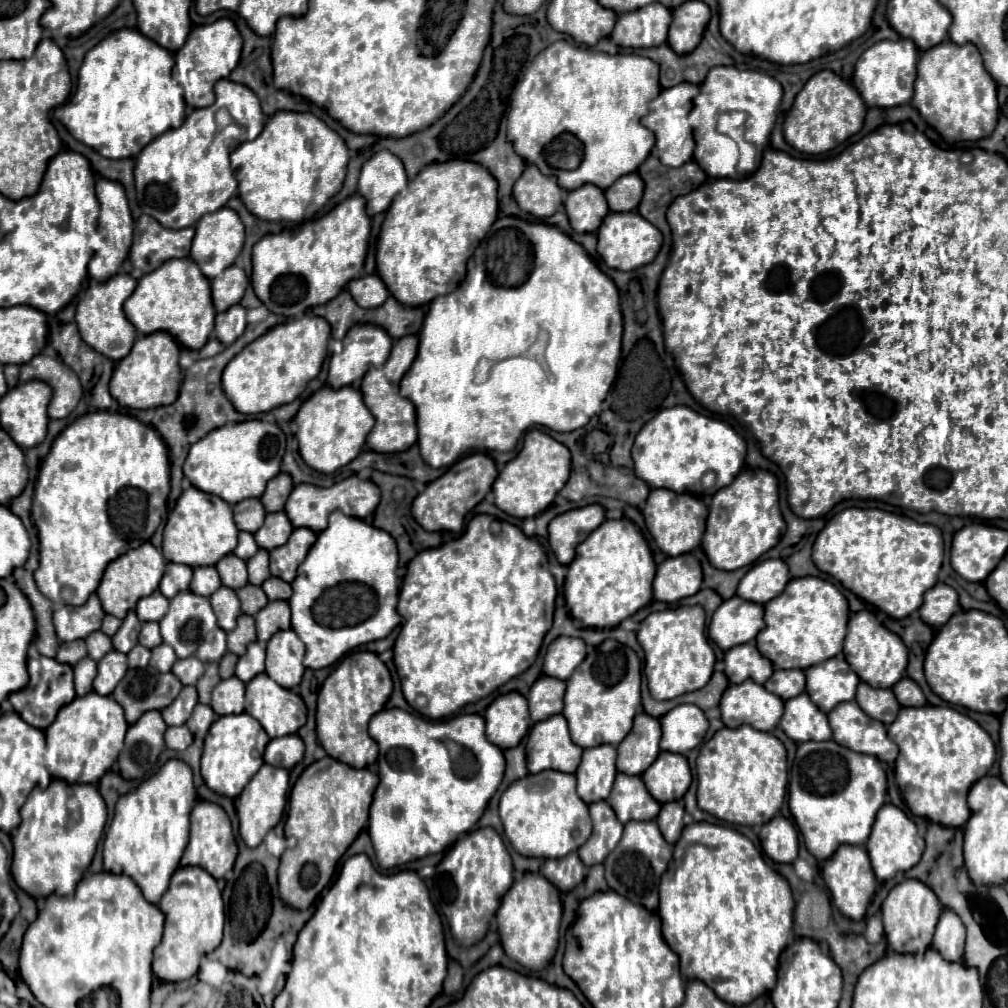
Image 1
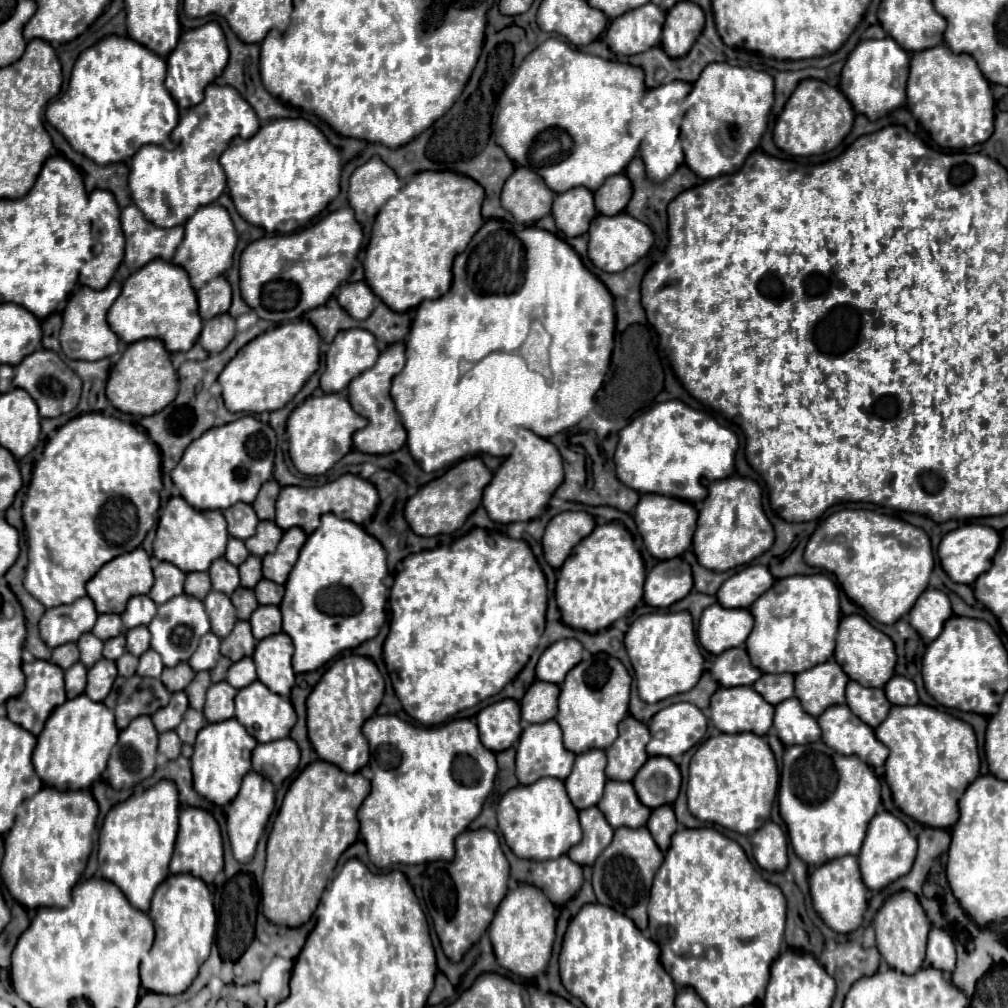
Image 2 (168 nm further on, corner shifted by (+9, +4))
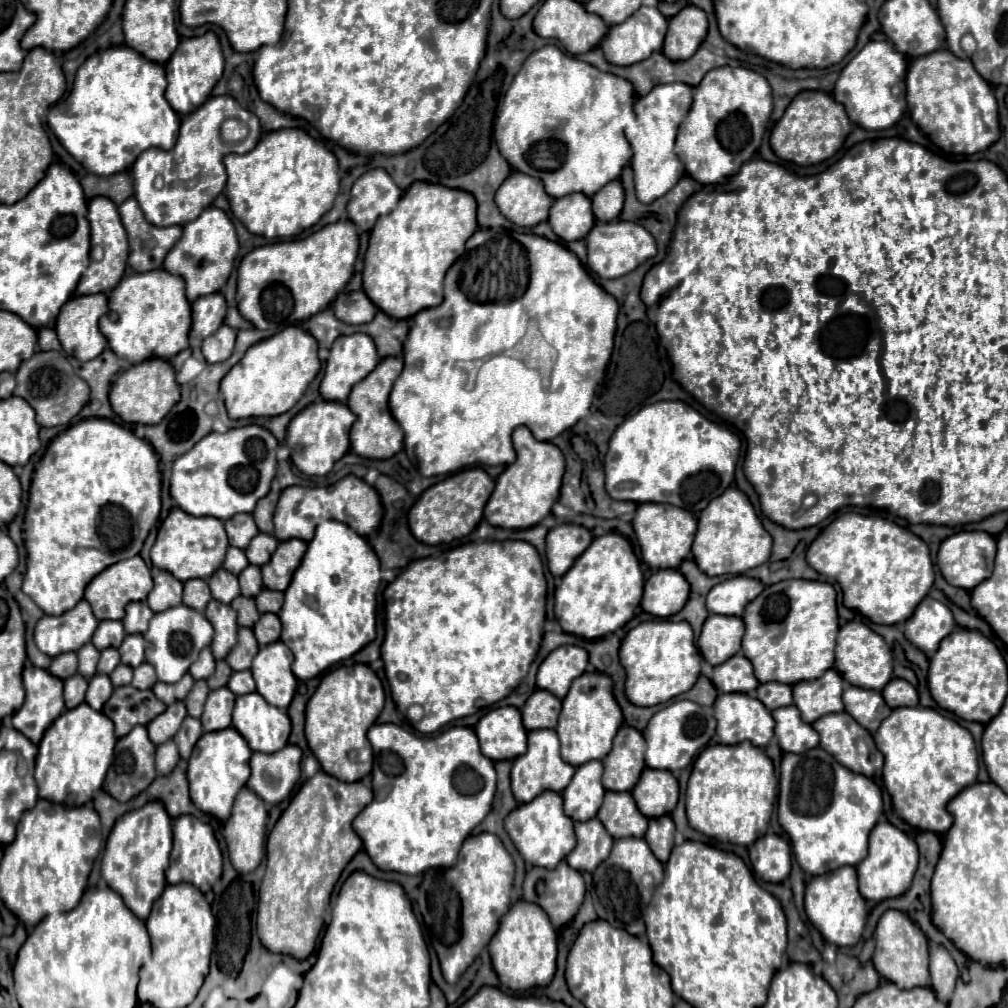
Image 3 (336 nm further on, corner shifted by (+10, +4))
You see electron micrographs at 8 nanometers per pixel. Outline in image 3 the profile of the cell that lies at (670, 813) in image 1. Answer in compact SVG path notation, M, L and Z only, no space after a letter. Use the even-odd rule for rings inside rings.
M661 816L661 818L651 818L649 820L649 830L645 834L645 840L649 844L649 848L653 850L655 858L659 862L667 862L671 848L673 848L673 834L675 834L675 824L669 816Z

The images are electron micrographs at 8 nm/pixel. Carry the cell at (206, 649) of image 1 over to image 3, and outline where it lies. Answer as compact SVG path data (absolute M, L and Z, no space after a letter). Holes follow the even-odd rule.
M205 648L205 650L201 650L199 660L191 666L189 674L191 674L195 680L207 680L213 672L215 672L215 658L213 658L213 654L211 654L211 648Z

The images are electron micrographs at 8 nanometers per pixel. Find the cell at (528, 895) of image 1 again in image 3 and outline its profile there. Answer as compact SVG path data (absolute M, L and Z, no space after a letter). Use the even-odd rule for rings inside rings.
M525 900L515 902L509 908L509 914L501 918L501 926L487 948L491 954L493 970L497 972L501 984L511 990L529 990L537 986L545 988L553 980L557 958L557 932L553 930L541 906L533 906Z

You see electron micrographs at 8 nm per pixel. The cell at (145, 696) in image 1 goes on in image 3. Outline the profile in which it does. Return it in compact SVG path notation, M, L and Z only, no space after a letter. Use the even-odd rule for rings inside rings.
M119 686L103 706L103 714L115 724L117 738L129 734L137 724L147 726L153 718L165 712L165 704L155 698L151 690L137 690L133 686Z

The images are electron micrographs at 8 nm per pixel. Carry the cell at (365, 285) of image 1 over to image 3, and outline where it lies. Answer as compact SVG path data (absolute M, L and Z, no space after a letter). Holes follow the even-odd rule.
M363 290L339 294L333 308L335 308L337 320L341 320L345 324L353 324L353 326L367 324L377 314L377 308L373 306L373 302L369 302L369 298Z

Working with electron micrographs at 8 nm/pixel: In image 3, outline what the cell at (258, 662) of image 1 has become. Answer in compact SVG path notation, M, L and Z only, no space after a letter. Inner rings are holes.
M249 670L233 672L233 676L231 676L227 688L233 690L233 694L237 694L237 696L251 694L251 692L255 692L255 680L253 680L253 676L251 676Z

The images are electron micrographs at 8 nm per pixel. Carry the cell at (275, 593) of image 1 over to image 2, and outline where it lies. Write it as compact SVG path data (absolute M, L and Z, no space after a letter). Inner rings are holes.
M260 580L254 588L254 594L258 598L260 604L274 604L278 606L282 602L282 594L284 594L284 586L282 584L276 584L272 580Z

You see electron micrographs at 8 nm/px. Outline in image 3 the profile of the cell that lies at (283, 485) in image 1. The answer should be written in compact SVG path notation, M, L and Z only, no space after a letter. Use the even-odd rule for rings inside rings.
M271 490L265 498L259 500L259 504L253 512L253 518L255 518L259 532L273 534L273 512L275 512L277 500L279 500L279 492L275 492L275 490Z

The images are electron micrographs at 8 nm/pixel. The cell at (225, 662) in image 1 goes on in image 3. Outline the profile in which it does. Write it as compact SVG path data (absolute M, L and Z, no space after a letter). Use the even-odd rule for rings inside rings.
M219 660L219 662L217 662L217 670L215 670L215 674L213 674L213 676L207 680L209 688L211 688L211 690L223 688L223 686L229 682L231 674L233 674L233 670L229 668L229 664L227 664L225 660Z

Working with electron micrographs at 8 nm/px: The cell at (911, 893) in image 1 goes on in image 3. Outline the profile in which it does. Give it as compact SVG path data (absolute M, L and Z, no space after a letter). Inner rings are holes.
M887 910L875 928L875 954L873 954L873 966L879 972L881 978L887 982L893 982L895 986L903 990L929 986L929 954L927 954L927 938L921 932L921 928L903 912L899 910Z

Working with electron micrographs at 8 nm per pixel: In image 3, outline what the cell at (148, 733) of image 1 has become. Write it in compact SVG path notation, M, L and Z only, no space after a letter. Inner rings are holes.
M135 726L125 738L117 740L117 754L115 754L115 764L109 768L109 774L105 776L103 790L117 798L119 802L129 802L135 798L139 792L143 792L153 780L155 780L155 770L153 770L153 754L155 754L155 744L149 740L145 726Z

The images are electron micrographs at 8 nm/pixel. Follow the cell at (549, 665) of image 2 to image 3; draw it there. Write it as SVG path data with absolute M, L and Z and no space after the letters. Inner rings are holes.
M559 646L539 666L537 688L547 690L563 700L565 694L569 692L571 682L587 670L587 664L589 664L589 656L583 648Z

